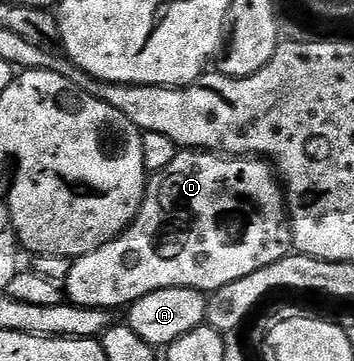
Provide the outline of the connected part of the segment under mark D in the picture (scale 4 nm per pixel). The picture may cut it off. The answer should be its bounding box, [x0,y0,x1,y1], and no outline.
[62,151,293,311]

